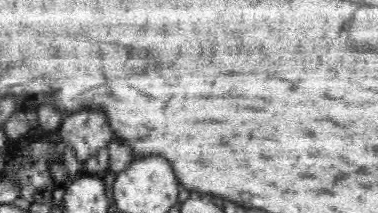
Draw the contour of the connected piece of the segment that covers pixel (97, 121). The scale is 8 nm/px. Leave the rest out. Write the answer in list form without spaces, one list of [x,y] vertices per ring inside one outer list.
[[[76,113],[68,115],[61,123],[60,136],[62,136],[62,144],[73,147],[75,156],[82,163],[112,141],[112,131],[108,131],[108,123],[104,123],[104,115],[76,115]]]

